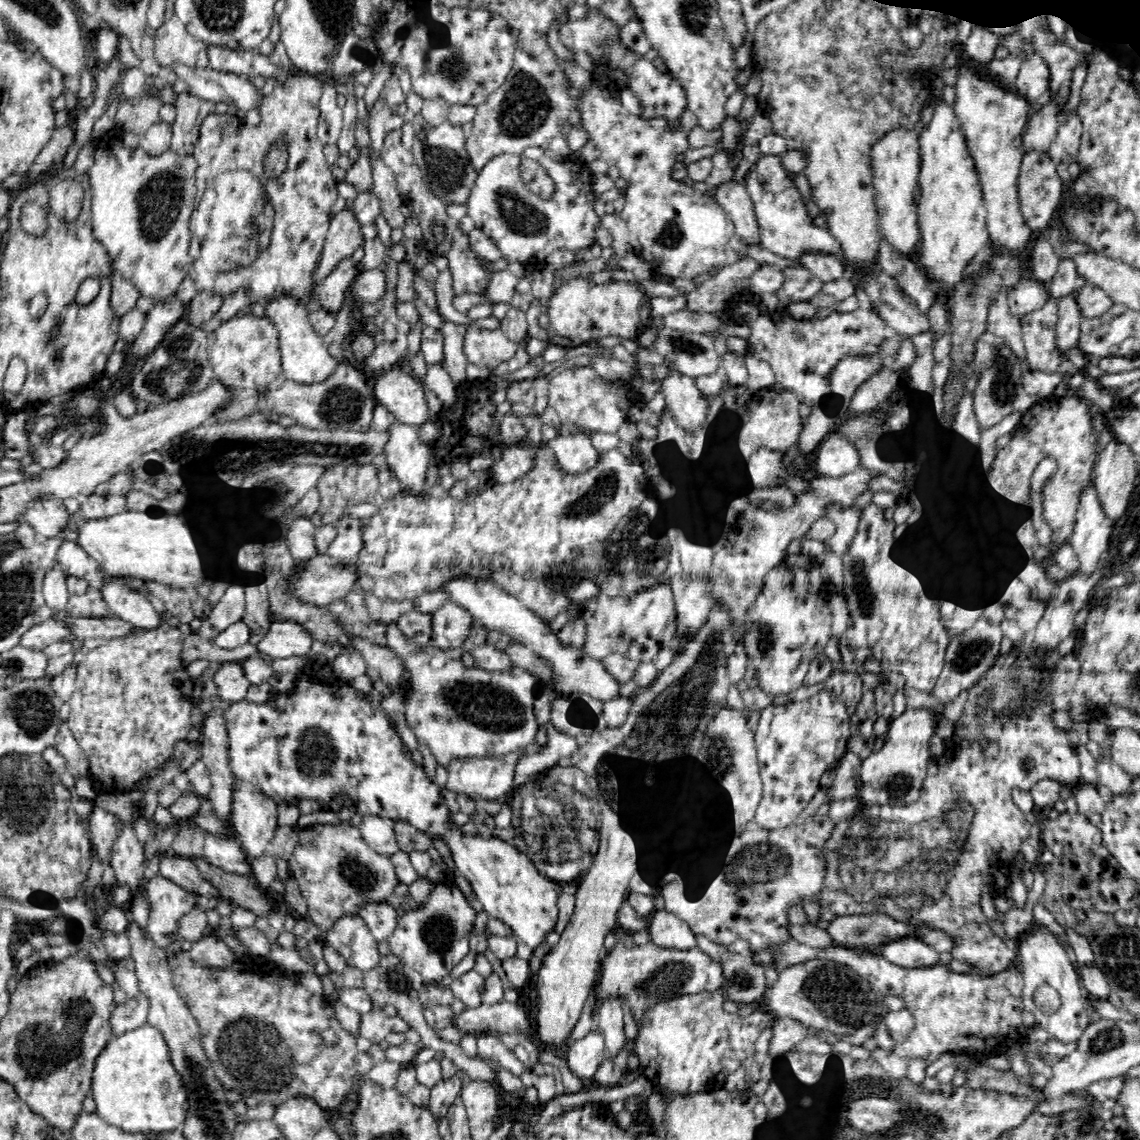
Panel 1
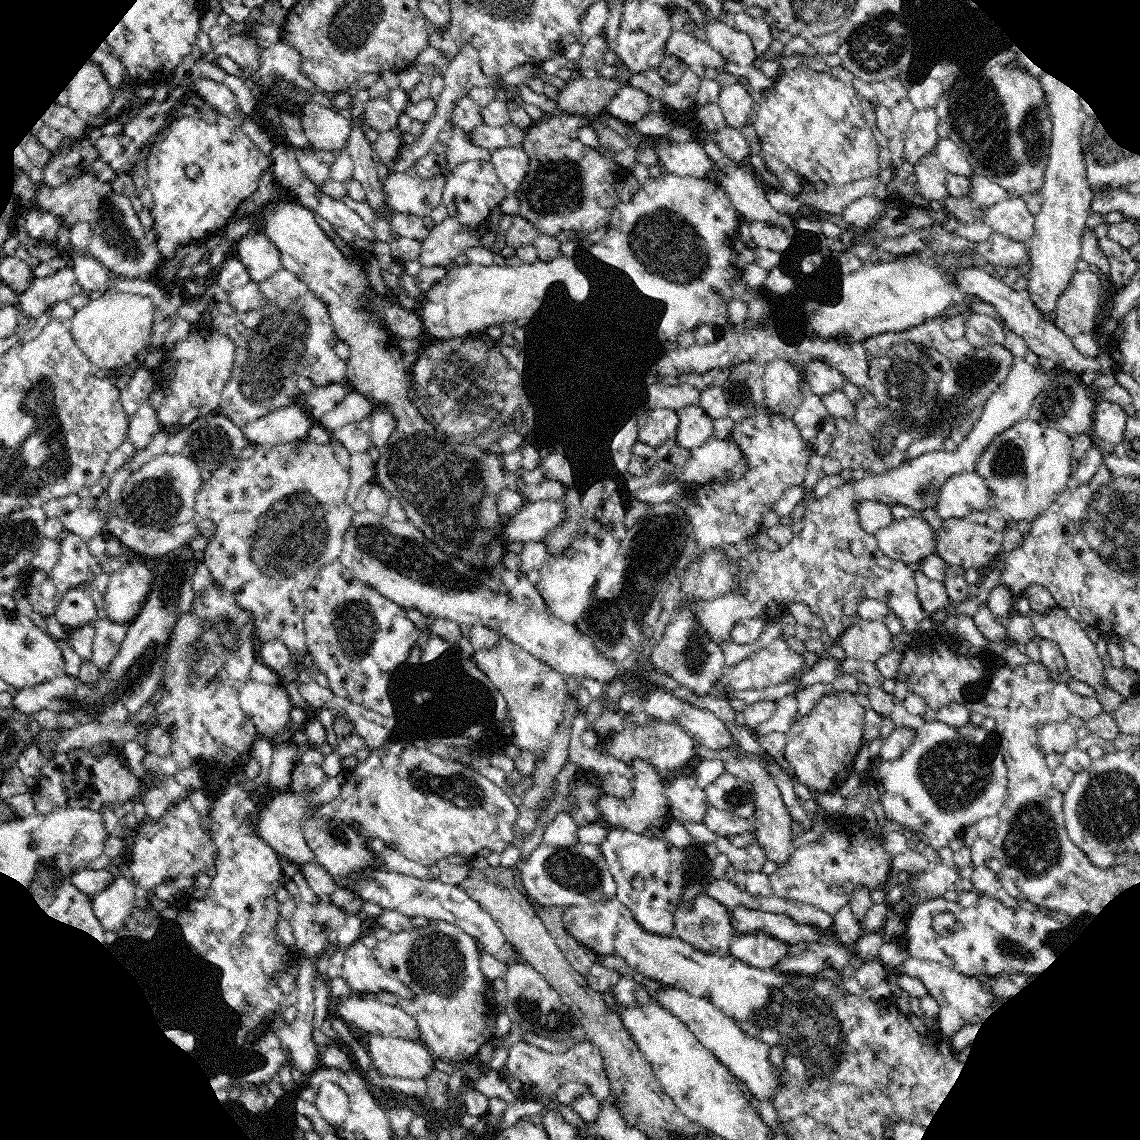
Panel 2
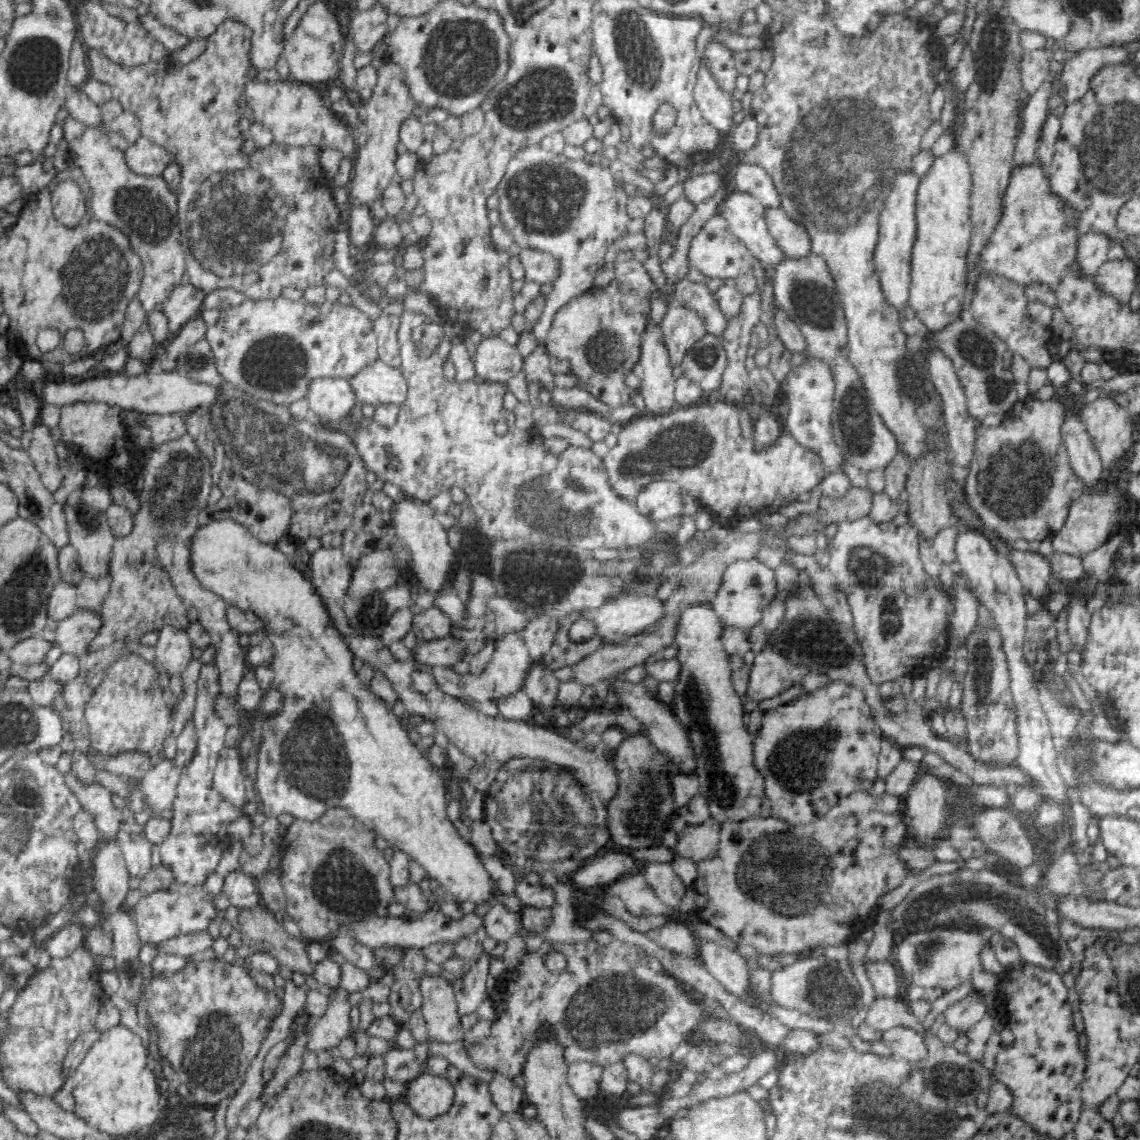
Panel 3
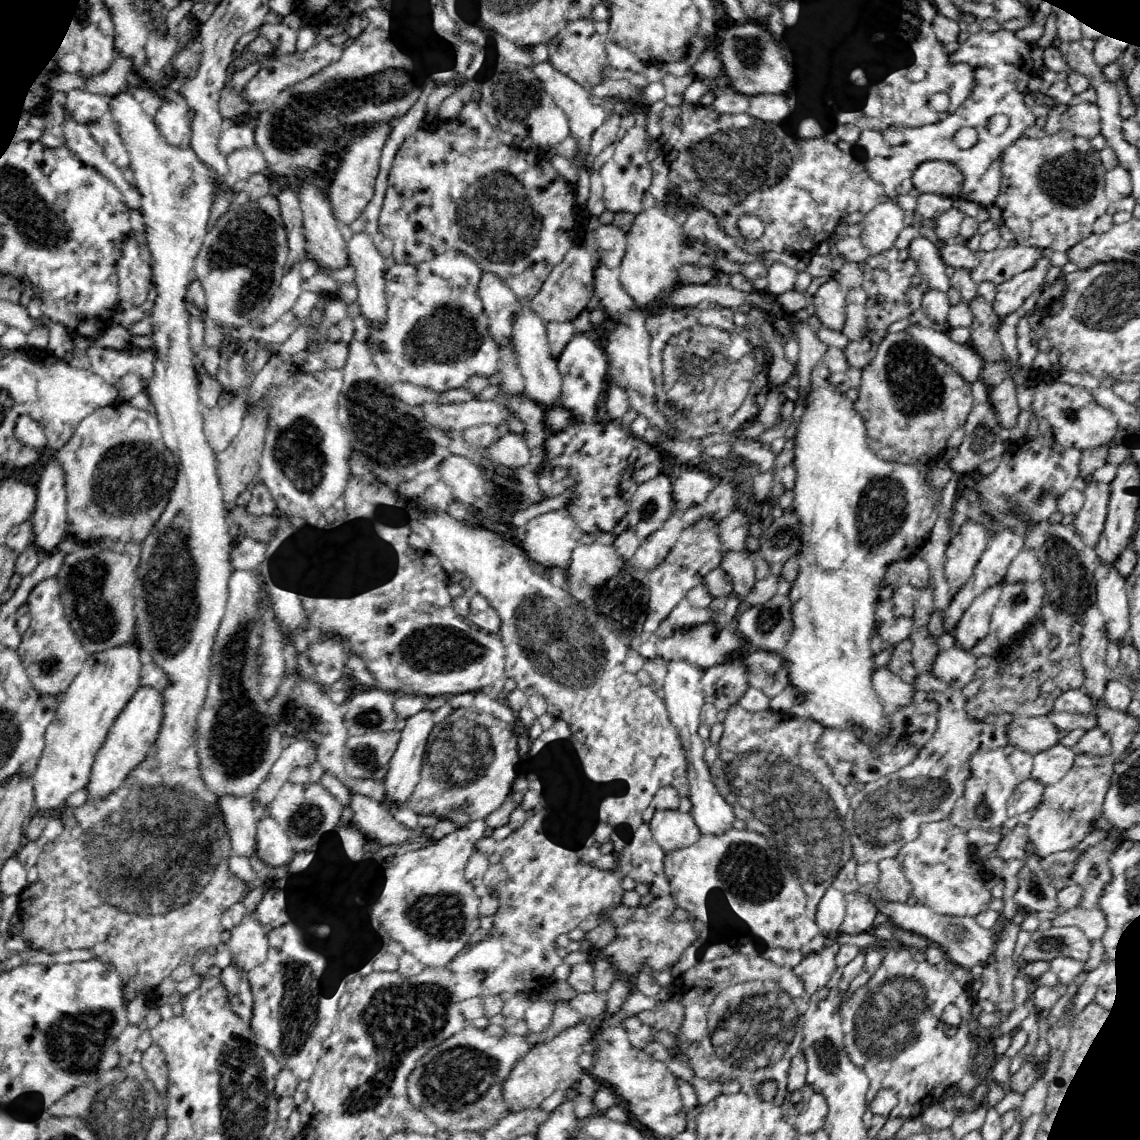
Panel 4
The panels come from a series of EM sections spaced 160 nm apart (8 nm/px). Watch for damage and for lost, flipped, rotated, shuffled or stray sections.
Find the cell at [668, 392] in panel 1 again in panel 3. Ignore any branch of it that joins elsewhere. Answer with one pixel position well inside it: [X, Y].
[682, 329]

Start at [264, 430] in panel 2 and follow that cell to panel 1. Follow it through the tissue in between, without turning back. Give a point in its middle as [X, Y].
[665, 929]

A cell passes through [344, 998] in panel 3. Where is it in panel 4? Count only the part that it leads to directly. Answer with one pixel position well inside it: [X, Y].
[998, 265]

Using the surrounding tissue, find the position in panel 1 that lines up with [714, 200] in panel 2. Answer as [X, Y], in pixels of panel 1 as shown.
[249, 742]

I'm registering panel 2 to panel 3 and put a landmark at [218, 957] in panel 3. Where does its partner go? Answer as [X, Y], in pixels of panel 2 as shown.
[576, 45]

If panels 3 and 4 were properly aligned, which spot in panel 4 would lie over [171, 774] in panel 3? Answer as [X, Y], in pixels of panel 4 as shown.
[1020, 562]

